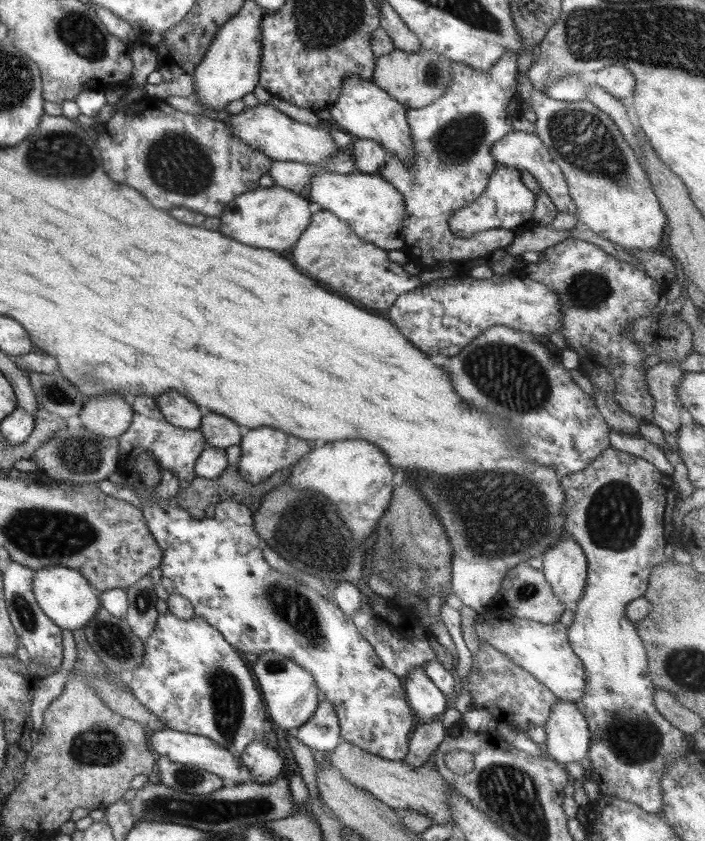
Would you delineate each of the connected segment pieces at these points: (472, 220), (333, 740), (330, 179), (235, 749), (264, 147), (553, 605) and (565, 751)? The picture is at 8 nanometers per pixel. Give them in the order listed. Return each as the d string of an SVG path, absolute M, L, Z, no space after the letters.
M498 164L489 178L486 190L473 203L453 214L449 226L455 237L467 238L471 234L494 228L504 228L517 233L536 226L533 220L535 194L522 182L520 174L518 169Z
M322 700L310 720L294 732L302 744L318 755L332 753L343 742L334 706L328 700Z
M320 171L310 179L310 186L305 195L323 210L332 212L350 228L351 232L354 232L354 235L364 241L388 251L406 249L403 236L404 198L401 192L380 174Z
M170 611L159 614L154 632L144 640L144 650L142 663L129 674L129 689L168 729L209 738L237 758L254 741L260 741L275 749L278 740L276 728L269 720L251 666L245 656L206 620L196 615L190 621L178 619Z
M258 104L252 107L246 107L238 114L232 114L227 122L230 125L230 131L242 143L250 145L254 150L266 154L273 161L290 161L302 164L326 164L332 160L334 154L338 154L339 146L332 139L330 131L332 124L323 123L320 126L310 126L296 120L292 120L283 112L280 112L274 106L269 104Z
M526 562L516 565L506 573L499 591L506 606L511 608L512 614L518 618L528 618L542 624L554 624L560 620L560 616L566 610L564 603L554 595L541 569L535 569Z
M559 700L551 708L543 728L546 730L546 740L542 745L545 756L564 767L587 758L591 733L585 717L574 703Z

